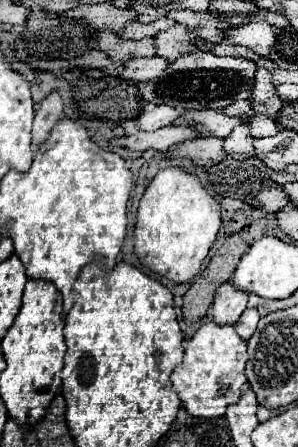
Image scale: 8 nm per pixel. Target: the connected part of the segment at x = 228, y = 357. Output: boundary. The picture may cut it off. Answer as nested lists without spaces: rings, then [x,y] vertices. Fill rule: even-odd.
[[[204,318],[196,334],[186,340],[184,360],[170,376],[174,390],[188,414],[198,418],[224,416],[226,408],[238,402],[240,392],[246,384],[246,360],[246,342],[236,334],[234,326],[216,326],[216,322]]]

